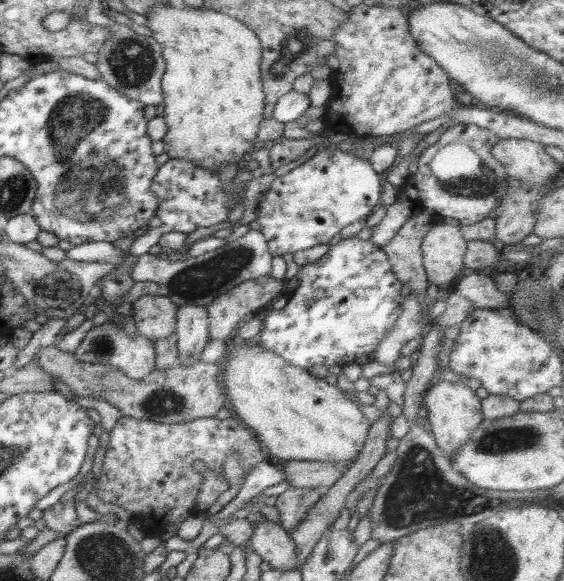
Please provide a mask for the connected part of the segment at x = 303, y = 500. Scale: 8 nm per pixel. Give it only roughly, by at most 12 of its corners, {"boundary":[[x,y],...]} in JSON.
{"boundary":[[293,488],[278,498],[282,528],[306,519],[322,490]]}

